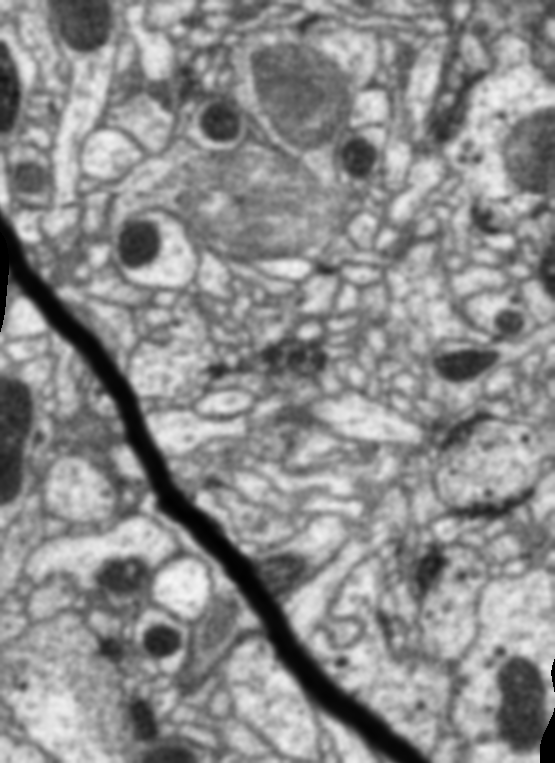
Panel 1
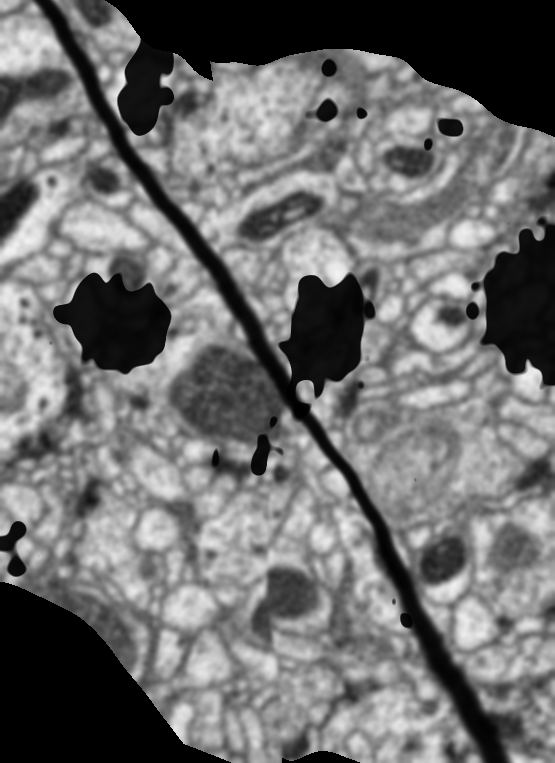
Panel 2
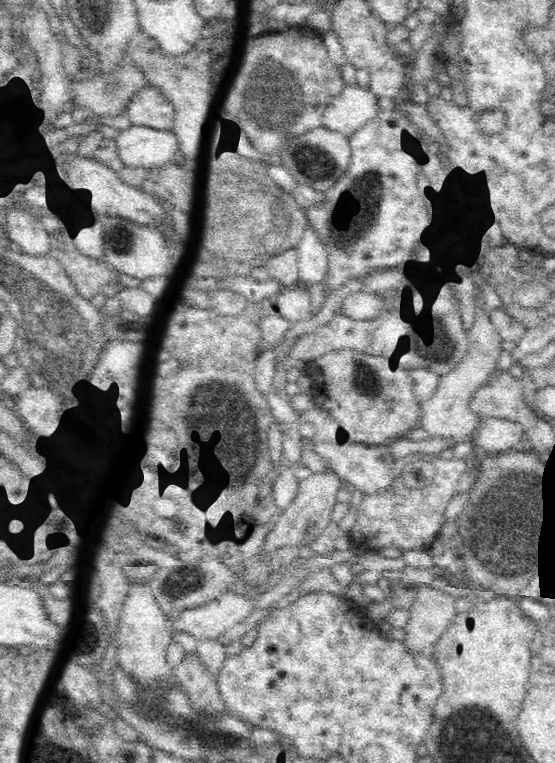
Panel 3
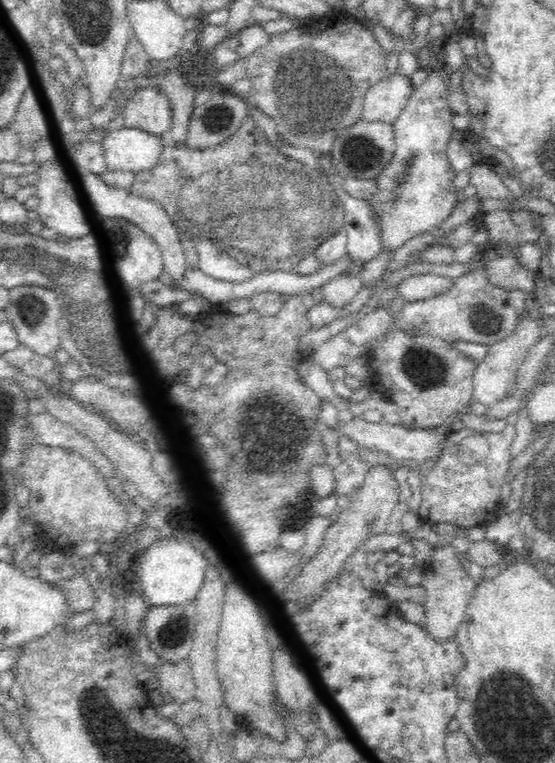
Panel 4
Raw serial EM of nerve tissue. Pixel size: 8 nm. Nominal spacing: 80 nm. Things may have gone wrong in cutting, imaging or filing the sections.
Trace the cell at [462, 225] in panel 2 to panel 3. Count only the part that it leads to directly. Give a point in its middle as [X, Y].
[23, 227]

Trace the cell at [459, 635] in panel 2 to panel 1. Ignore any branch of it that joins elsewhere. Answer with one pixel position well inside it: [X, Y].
[371, 106]

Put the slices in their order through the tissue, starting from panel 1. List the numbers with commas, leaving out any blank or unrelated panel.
1, 4, 3, 2

